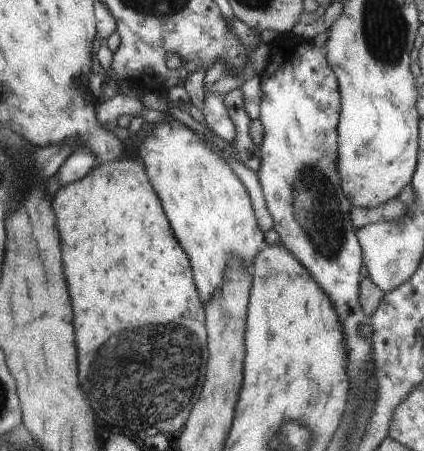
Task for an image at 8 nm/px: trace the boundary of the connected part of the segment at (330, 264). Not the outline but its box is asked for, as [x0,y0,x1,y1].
[257,31,373,388]

